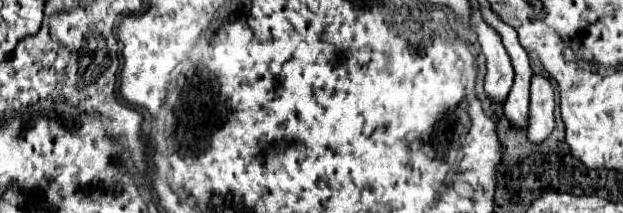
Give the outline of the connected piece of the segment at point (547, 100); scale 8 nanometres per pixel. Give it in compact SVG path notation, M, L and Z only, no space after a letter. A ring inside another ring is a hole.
M540 74L532 76L530 112L528 112L528 138L542 142L554 130L554 88L550 80Z

